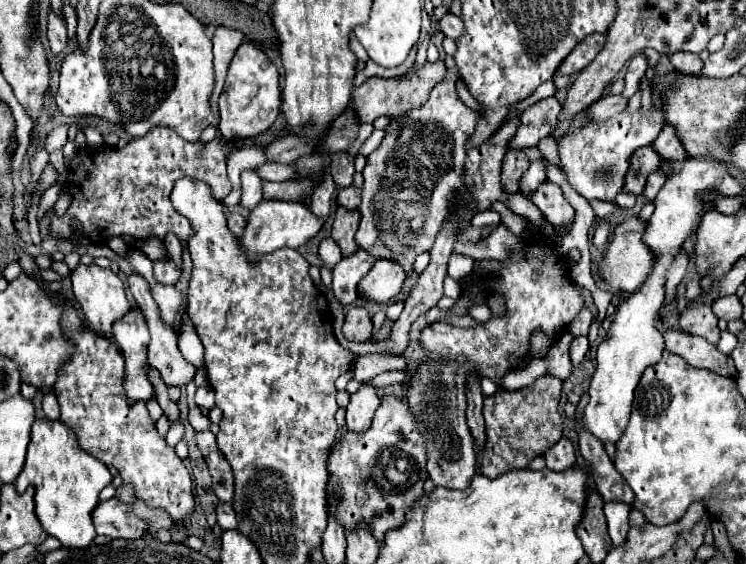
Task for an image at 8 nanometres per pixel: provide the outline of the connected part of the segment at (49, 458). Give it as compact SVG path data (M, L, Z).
M37 419L33 423L27 459L15 487L23 493L29 485L35 485L35 513L49 535L57 537L65 547L87 547L95 539L91 511L99 503L101 489L109 483L111 473L107 465L79 447L77 435L71 427L59 419Z

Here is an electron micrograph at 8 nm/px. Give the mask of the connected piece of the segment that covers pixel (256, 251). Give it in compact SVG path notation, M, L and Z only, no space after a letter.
M261 201L255 209L249 211L245 231L237 241L243 253L247 255L247 259L255 263L261 255L273 253L283 247L299 249L303 243L313 239L321 227L323 227L323 221L317 219L309 211L309 207L303 205L301 201Z

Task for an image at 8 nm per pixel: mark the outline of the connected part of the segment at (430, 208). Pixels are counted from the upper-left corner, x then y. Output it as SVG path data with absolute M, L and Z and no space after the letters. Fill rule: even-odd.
M447 71L447 81L443 81L443 85L437 85L431 91L429 101L423 107L411 109L409 113L391 119L391 123L385 129L387 135L383 143L367 157L367 165L363 169L365 183L363 201L359 207L361 225L355 235L355 241L375 259L397 261L407 275L413 273L415 257L433 247L443 223L447 223L455 215L459 201L465 201L467 205L475 207L475 199L467 193L465 187L465 157L467 143L471 141L481 115L469 109L459 99L455 89L455 77L457 75L453 71Z

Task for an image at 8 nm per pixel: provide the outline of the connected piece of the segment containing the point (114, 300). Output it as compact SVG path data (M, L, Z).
M79 263L71 271L71 281L73 281L75 301L77 301L77 305L83 311L83 317L87 321L87 327L93 333L99 333L99 335L111 339L113 337L113 333L111 333L113 321L119 319L119 317L123 317L131 309L131 303L125 297L125 287L123 287L121 279L111 269L103 269L99 265L95 265L95 263L93 265Z

